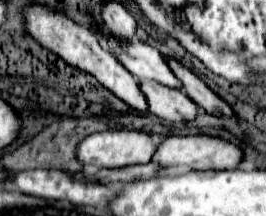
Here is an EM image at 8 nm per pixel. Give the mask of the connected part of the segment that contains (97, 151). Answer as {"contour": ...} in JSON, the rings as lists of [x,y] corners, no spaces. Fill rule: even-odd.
{"contour":[[[105,130],[83,138],[77,148],[77,160],[83,166],[123,168],[133,164],[147,164],[155,152],[155,142],[143,132]]]}

